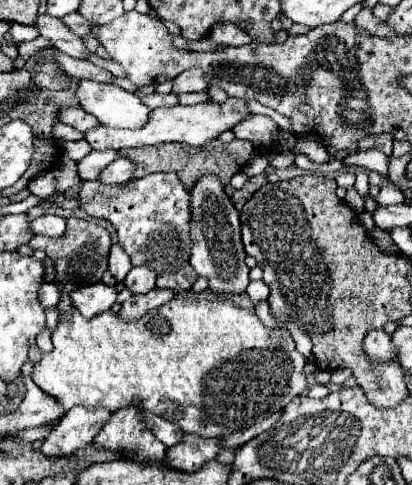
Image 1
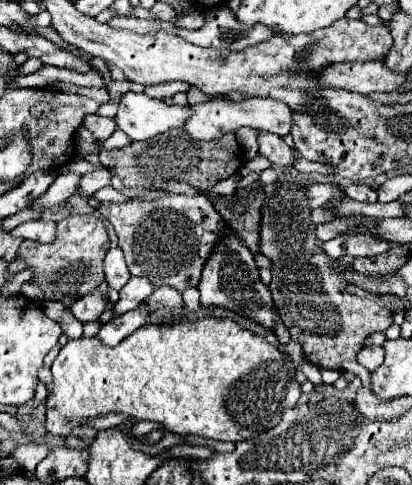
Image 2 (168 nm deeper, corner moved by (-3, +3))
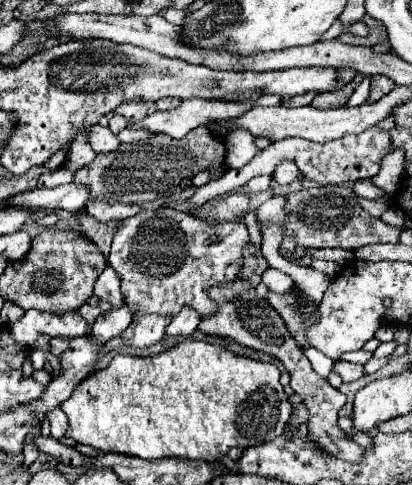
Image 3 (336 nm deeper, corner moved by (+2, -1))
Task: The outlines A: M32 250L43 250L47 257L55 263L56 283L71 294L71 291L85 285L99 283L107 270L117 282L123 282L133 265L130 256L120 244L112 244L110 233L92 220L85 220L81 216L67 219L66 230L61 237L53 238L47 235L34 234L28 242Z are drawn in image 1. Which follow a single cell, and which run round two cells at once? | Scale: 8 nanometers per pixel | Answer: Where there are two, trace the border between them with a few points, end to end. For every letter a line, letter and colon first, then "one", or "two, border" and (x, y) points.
A: two, border (113, 244), (108, 251), (107, 270)

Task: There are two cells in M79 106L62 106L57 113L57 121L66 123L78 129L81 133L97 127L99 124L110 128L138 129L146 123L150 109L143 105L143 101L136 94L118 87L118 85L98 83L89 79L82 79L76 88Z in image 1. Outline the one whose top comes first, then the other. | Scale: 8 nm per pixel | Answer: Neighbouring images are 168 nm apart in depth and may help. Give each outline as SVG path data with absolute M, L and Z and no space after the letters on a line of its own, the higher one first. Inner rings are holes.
M82 79L76 88L79 106L110 128L138 129L146 123L150 109L136 94L118 85Z
M62 106L57 113L57 121L66 123L81 133L99 125L96 117L90 116L90 113L86 113L80 106Z

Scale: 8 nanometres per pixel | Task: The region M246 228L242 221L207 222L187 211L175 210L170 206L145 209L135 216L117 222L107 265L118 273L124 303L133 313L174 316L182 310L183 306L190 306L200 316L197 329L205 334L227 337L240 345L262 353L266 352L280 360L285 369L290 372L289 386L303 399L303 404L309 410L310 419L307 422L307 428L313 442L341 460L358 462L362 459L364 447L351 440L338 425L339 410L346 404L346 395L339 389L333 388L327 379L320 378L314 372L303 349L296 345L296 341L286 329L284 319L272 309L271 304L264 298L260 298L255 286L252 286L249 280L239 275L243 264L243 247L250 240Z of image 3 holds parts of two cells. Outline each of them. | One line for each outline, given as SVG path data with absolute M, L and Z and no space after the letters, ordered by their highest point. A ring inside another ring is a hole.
M170 206L145 209L117 222L107 265L118 273L124 303L133 313L174 316L183 306L190 306L200 317L209 317L215 313L216 303L208 296L208 289L239 277L243 247L250 240L246 228L242 221L207 222Z
M239 275L235 281L214 285L208 289L207 294L212 302L216 303L216 311L209 317L200 317L197 329L208 335L227 337L240 345L262 353L266 352L280 360L286 367L285 369L290 372L289 386L303 399L303 404L309 410L310 419L307 422L307 428L313 442L341 460L360 461L364 454L364 447L351 440L350 436L344 433L338 425L339 410L346 404L346 395L339 389L333 388L327 379L320 378L314 372L303 349L296 345L296 341L286 329L284 319L272 309L271 304L264 298L260 298L255 286Z

